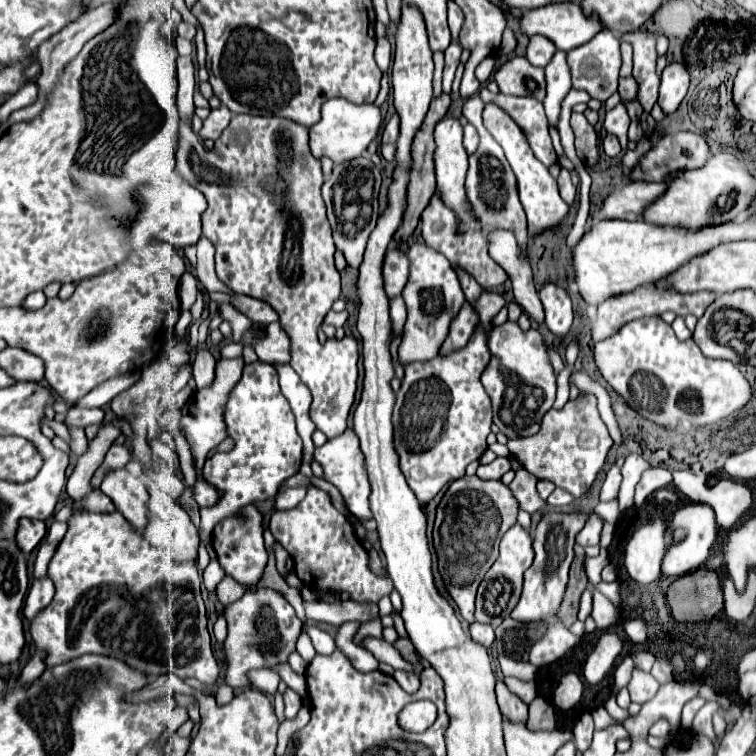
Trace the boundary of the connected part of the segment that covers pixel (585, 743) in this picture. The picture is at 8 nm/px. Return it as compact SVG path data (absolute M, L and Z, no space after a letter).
M584 712L584 714L580 716L580 720L576 722L576 726L574 726L576 746L578 746L578 750L580 750L580 752L584 752L584 750L590 746L592 732L594 732L594 722L592 722L592 716L590 716L590 712Z

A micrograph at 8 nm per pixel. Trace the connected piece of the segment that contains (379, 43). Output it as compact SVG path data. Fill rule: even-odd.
M376 38L374 58L382 73L388 71L392 47L387 38Z

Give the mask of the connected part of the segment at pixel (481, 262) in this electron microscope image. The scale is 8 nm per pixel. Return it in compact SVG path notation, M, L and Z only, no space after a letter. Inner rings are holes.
M430 200L430 204L426 206L426 210L422 212L420 224L422 224L422 236L424 236L426 246L432 248L432 250L436 250L436 252L440 252L442 256L446 256L450 260L452 268L454 266L462 268L464 272L468 272L470 276L474 276L474 280L482 288L492 288L492 286L500 286L500 284L506 282L506 272L486 252L486 236L482 236L480 232L458 234L454 214L448 208L442 208L442 204L438 204L438 200Z

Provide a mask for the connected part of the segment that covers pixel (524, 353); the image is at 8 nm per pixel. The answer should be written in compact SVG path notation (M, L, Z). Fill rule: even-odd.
M506 320L490 332L488 346L492 360L482 374L482 384L492 398L494 424L508 438L532 436L540 430L542 416L552 408L556 398L556 372L550 364L548 346L534 328L522 330L518 322Z

